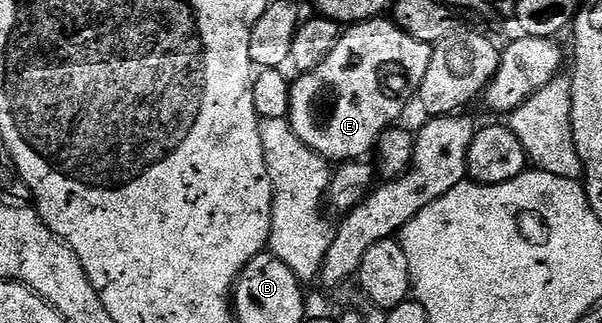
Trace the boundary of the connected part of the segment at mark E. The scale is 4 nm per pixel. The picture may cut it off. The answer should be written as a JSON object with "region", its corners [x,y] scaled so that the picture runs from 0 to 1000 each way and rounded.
{"region":[[[643,53],[596,68],[570,96],[555,142],[555,161],[513,229],[498,229],[485,254],[482,347],[477,372],[488,396],[495,433],[551,508],[596,502],[626,461],[631,427],[650,390],[666,375],[683,316],[693,313],[701,248],[708,248],[708,211],[714,211],[721,146],[701,124],[688,124],[668,87]]]}

